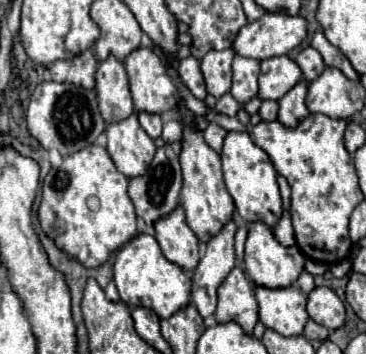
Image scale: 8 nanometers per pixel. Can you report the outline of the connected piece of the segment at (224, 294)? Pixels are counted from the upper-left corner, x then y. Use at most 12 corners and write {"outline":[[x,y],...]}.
{"outline":[[235,266],[217,290],[215,320],[253,334],[259,306],[253,284]]}

